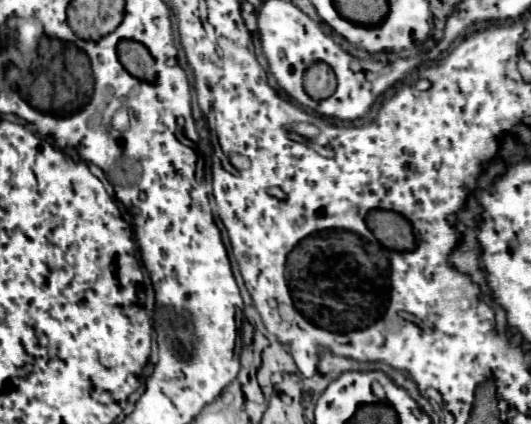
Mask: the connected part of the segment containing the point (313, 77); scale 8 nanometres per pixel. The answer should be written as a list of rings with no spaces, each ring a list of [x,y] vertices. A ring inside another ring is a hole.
[[[316,63],[314,67],[316,67],[316,69],[308,69],[306,75],[304,75],[304,89],[306,89],[308,95],[314,97],[314,99],[328,97],[328,95],[332,93],[332,87],[334,87],[334,77],[330,77],[330,69],[328,69],[328,65],[324,65],[324,63],[322,63],[322,65]],[[322,71],[326,71],[328,77],[320,77],[320,75],[316,75],[316,73],[322,73]]]

